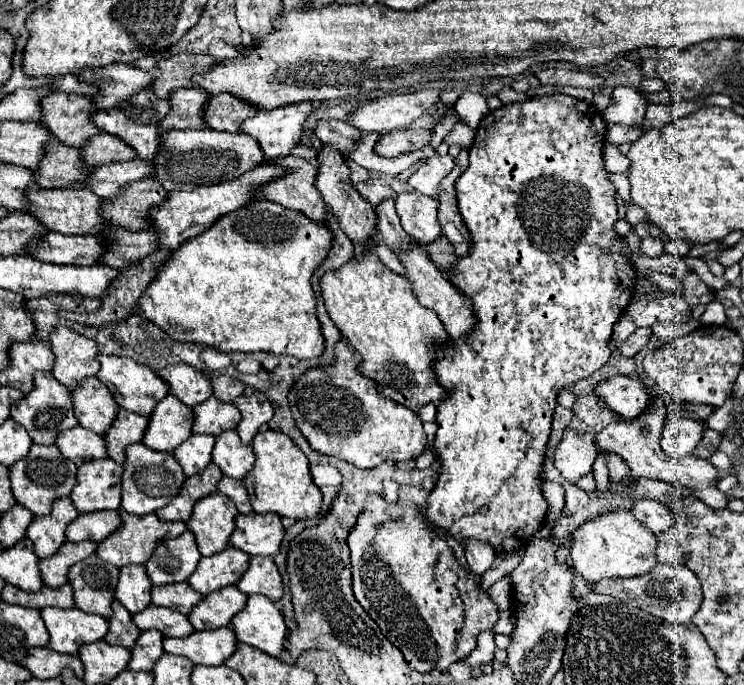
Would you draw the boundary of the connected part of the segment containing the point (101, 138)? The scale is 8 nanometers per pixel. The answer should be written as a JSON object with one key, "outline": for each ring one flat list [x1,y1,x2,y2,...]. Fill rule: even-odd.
{"outline":[[110,133,96,135,96,139,90,139,80,151,88,155,88,163,92,163,92,167,114,163,114,161,132,161,138,157,136,151,128,147,128,143,124,143,120,137]]}

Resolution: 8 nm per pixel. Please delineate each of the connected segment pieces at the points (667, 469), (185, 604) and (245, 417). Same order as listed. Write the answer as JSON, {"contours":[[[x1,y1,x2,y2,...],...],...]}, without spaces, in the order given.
{"contours":[[[652,393,652,407,648,405,648,409,634,419,612,421,596,435,596,443,600,449,620,455,628,463,634,477,652,477,658,481,668,481,674,485,688,487,688,489,692,489,694,497,700,497,710,509,714,509,714,511,726,509,728,497,718,487,714,487,714,483,718,479,716,467,712,467,706,459,700,459,696,455,682,455,682,457,674,459,662,451,660,435,662,435,662,425,664,425,666,413,668,413,668,407,666,407,664,399,658,393]],[[186,581,184,583,170,583,170,585,160,585,152,587,152,603,160,607,172,607,174,611,180,611,188,615,196,603,202,599,200,593,196,593]],[[260,391,252,393,250,397,244,397,244,395,238,397,234,401,234,405,242,413,242,421,240,421,236,431,238,431,240,439,242,439,242,443,248,445,248,443,252,443,254,435,258,433,258,429,272,419,274,407,268,401,268,397,264,393,260,393]]]}

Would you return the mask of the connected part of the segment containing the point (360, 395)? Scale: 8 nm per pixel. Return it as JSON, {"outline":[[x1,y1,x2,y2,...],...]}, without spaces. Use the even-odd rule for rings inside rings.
{"outline":[[342,337,336,345,334,365,310,369,294,383,288,401,300,431,318,453,338,457,358,469,374,469,384,461,416,459,426,447,420,415,382,397,378,383,360,373,360,363,360,355]]}

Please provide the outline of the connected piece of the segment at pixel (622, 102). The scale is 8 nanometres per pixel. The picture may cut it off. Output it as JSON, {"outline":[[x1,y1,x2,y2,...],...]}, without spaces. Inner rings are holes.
{"outline":[[618,85,612,91,612,103,606,111,602,111,608,125,620,123,620,125,636,125,642,123,646,113,648,99,646,95,630,85]]}

